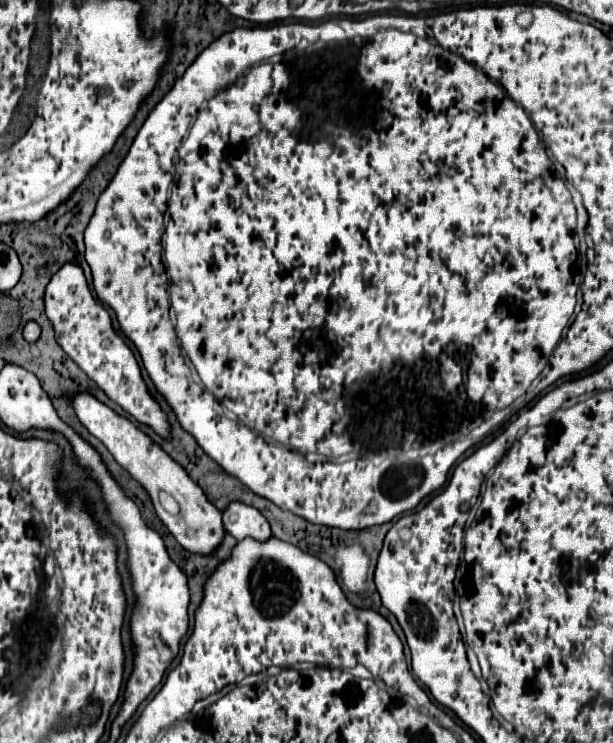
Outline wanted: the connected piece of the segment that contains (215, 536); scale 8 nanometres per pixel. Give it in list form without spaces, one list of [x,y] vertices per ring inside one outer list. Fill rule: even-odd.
[[[77,394],[77,398],[73,398],[73,410],[75,410],[79,422],[95,438],[99,438],[107,446],[107,450],[113,454],[113,458],[149,492],[157,516],[161,518],[161,522],[169,528],[169,532],[177,538],[177,542],[185,550],[199,552],[199,554],[211,554],[221,544],[223,534],[225,534],[225,528],[221,524],[221,512],[205,498],[201,486],[197,486],[189,478],[189,474],[185,474],[185,470],[181,470],[181,466],[177,466],[177,462],[173,462],[173,458],[169,458],[169,454],[165,454],[165,450],[159,444],[155,444],[131,420],[119,416],[109,406],[99,402],[93,394]],[[159,490],[171,494],[177,500],[177,504],[181,508],[179,514],[169,514],[161,506]]]

